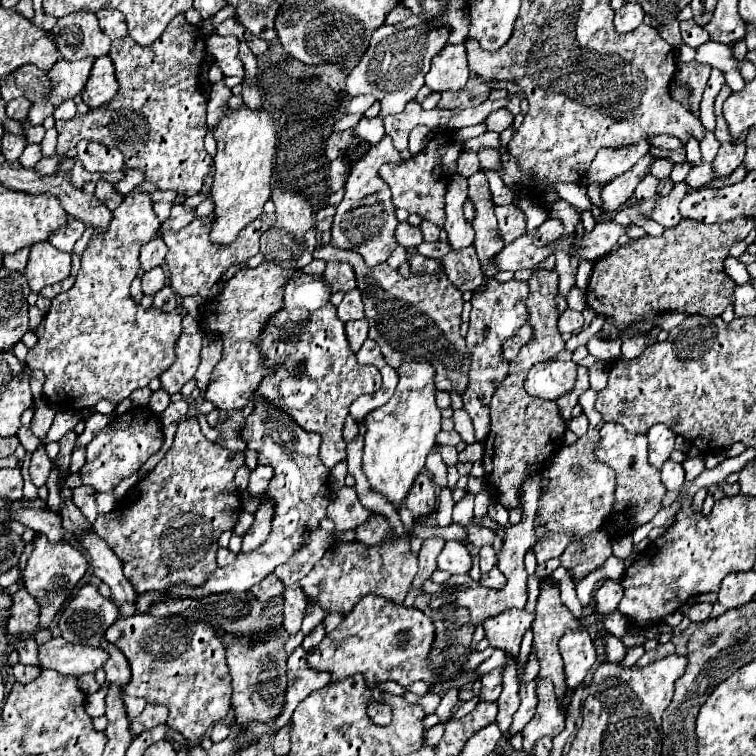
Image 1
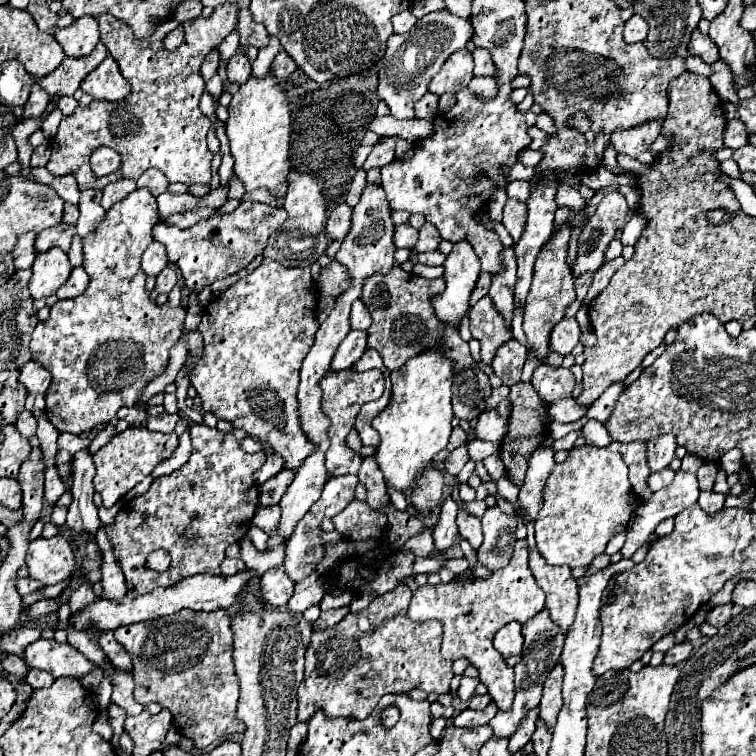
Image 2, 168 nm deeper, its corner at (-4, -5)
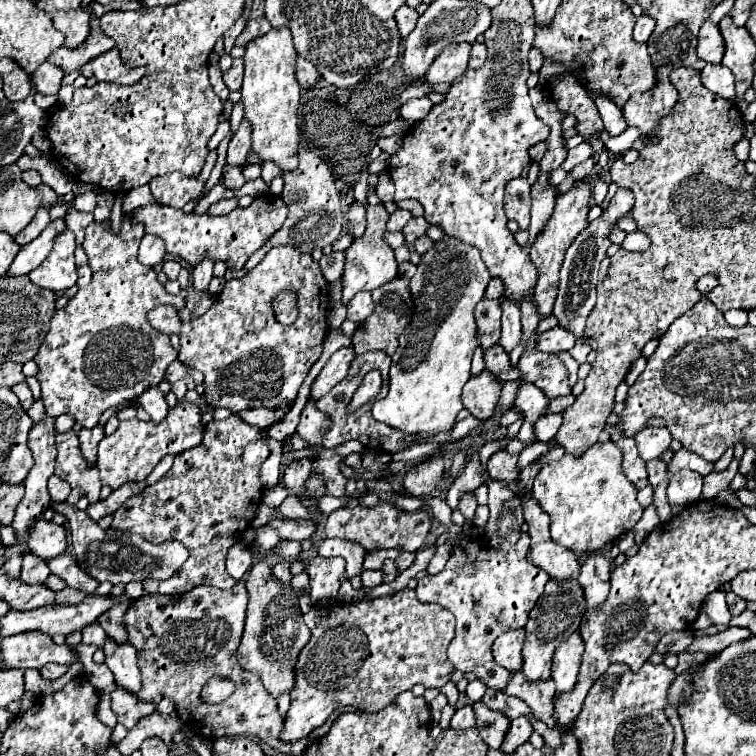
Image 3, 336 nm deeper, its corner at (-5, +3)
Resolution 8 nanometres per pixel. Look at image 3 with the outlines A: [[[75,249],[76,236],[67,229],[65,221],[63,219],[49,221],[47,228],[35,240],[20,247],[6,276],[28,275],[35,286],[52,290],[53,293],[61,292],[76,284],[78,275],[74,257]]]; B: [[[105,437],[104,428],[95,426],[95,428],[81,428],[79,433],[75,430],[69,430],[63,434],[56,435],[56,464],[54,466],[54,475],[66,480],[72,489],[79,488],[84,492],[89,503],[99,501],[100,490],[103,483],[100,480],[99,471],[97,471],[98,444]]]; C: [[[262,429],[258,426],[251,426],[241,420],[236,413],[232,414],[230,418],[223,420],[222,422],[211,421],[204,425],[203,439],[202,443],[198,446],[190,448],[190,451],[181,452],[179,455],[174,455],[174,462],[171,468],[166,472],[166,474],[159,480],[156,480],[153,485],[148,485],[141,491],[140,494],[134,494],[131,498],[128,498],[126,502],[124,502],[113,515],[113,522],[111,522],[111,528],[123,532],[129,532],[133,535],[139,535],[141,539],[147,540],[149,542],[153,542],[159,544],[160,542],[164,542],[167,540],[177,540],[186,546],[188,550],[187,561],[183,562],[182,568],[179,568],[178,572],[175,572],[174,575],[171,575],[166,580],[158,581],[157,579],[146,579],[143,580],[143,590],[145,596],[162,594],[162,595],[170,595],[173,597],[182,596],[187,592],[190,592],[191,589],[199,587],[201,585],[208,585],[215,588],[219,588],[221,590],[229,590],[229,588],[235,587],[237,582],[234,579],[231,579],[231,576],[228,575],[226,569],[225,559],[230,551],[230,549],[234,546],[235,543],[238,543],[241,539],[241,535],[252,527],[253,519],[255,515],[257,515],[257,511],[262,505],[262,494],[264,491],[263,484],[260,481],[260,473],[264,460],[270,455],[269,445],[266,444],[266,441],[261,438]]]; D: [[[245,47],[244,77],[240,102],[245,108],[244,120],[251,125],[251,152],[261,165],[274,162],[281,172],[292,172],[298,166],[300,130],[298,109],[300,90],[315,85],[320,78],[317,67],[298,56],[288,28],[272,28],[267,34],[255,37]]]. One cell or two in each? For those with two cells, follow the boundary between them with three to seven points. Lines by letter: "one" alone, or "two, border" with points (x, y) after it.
A: two, border (67, 230), (62, 231), (54, 239), (51, 251), (28, 275)
B: two, border (78, 434), (82, 458), (90, 467), (95, 467)
C: one
D: two, border (298, 56), (295, 59), (295, 77), (302, 88)

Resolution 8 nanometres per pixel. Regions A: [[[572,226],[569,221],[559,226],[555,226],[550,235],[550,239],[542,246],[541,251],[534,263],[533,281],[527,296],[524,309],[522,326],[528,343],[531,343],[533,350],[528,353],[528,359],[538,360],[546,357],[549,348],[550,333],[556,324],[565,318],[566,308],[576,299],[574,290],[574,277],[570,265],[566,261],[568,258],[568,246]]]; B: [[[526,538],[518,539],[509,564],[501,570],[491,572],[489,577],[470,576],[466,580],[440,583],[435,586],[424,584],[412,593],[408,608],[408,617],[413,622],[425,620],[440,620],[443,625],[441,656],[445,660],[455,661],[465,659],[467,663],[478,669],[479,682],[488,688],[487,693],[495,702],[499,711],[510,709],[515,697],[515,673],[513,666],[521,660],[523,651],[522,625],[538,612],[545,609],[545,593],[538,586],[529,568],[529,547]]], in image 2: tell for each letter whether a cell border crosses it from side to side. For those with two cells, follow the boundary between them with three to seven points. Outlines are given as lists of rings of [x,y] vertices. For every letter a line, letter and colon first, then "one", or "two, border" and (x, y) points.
A: one
B: two, border (521, 625), (516, 620), (509, 621), (492, 639), (494, 649), (512, 667)

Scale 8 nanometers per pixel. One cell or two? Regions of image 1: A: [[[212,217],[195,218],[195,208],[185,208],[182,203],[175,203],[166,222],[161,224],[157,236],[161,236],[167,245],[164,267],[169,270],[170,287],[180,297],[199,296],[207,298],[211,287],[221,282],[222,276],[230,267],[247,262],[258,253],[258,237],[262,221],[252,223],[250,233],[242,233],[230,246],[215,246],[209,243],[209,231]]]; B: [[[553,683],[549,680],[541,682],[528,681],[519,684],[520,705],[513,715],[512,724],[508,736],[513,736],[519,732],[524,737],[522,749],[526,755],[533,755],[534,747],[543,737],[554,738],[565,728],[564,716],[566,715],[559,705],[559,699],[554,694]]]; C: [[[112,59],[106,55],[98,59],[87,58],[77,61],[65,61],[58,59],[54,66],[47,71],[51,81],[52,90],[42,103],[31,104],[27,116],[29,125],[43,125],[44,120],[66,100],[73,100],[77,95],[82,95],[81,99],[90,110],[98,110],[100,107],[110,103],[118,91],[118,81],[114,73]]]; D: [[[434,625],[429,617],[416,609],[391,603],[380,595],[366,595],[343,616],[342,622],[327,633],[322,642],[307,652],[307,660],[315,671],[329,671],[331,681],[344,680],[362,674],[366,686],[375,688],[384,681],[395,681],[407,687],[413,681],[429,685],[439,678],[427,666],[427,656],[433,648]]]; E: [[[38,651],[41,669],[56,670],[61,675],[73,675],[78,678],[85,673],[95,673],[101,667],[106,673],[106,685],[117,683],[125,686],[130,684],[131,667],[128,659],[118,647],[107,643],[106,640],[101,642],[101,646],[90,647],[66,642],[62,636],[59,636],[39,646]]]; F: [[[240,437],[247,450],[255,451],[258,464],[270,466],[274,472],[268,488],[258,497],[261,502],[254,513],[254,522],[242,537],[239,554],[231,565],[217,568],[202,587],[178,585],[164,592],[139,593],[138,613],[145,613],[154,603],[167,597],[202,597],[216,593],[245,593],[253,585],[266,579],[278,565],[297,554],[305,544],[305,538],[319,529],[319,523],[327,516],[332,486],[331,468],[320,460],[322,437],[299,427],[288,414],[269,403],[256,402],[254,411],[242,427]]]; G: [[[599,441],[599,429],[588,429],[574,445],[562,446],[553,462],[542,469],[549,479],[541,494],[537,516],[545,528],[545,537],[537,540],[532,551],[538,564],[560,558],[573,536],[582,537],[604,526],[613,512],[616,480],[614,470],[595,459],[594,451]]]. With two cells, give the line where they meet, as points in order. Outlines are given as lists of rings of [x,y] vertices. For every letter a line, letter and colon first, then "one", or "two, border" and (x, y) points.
A: two, border (194, 218), (182, 228), (166, 231), (160, 235)
B: two, border (537, 682), (535, 688), (537, 696), (535, 711), (521, 729), (521, 732)
C: two, border (94, 59), (88, 77), (81, 94)
D: one
E: two, border (100, 646), (109, 655), (109, 659), (103, 667)
F: two, border (261, 504), (265, 501), (272, 504), (269, 532), (256, 548), (239, 554)
G: one

